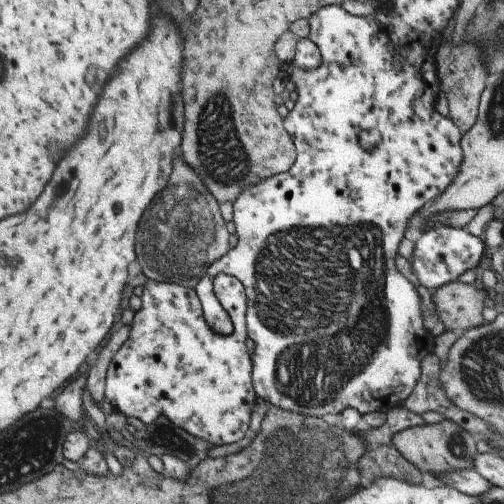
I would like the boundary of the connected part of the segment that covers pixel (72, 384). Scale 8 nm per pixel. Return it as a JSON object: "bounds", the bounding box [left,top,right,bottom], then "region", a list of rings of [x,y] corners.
{"bounds":[54,374,87,422],"region":[[[87,374],[74,376],[69,380],[64,390],[54,399],[54,407],[62,416],[66,416],[70,422],[78,422],[82,419],[83,403],[82,395],[87,386]]]}

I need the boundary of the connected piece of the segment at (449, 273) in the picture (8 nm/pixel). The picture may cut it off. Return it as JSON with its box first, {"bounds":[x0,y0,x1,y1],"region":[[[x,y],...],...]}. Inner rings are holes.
{"bounds":[411,225,486,292],"region":[[[437,225],[432,230],[424,231],[415,242],[411,266],[415,278],[431,292],[452,281],[467,270],[476,270],[486,244],[482,238],[466,231],[463,227],[449,227]]]}

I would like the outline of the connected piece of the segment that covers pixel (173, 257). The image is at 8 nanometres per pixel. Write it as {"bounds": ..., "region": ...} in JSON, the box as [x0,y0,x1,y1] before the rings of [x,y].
{"bounds":[136,154,230,288],"region":[[[179,154],[166,188],[152,200],[152,206],[140,220],[140,236],[136,236],[136,258],[143,274],[156,282],[171,282],[195,288],[208,268],[220,260],[230,248],[230,234],[222,219],[219,203]]]}

